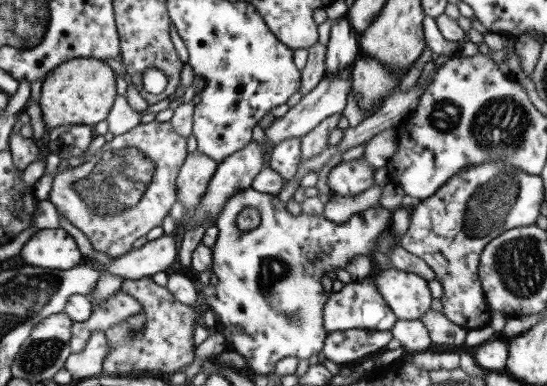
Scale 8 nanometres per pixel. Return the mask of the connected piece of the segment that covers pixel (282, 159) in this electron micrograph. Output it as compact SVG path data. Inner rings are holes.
M300 137L284 139L282 143L278 143L270 150L266 167L278 173L284 180L284 187L277 193L282 204L292 197L292 192L299 186L293 183L293 176L300 161L300 153Z

